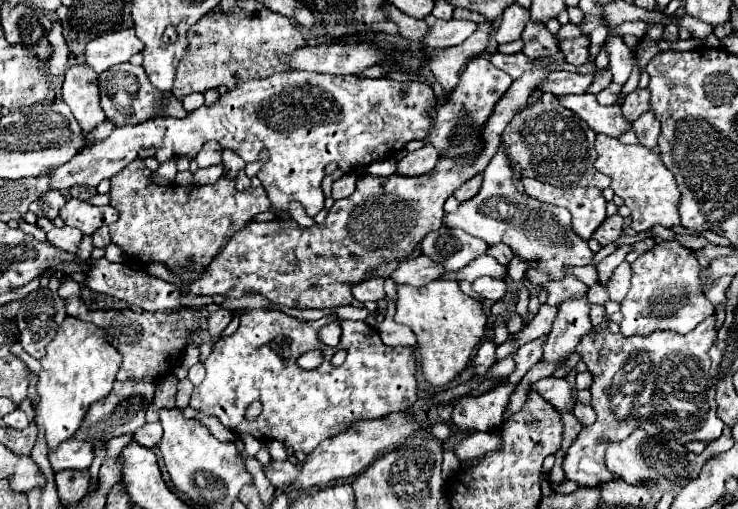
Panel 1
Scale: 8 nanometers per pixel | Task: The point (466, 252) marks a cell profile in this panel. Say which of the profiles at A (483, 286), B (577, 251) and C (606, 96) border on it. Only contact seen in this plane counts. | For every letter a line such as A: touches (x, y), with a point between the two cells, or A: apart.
A: apart
B: touches (468, 233)
C: apart

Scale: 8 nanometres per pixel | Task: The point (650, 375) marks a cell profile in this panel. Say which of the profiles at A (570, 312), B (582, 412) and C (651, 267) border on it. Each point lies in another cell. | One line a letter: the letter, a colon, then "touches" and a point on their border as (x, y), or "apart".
A: touches (582, 339)
B: touches (595, 412)
C: touches (665, 329)

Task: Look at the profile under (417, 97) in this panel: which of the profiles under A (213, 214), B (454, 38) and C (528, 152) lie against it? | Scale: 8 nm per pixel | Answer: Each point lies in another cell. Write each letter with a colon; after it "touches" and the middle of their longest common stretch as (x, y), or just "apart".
A: touches (125, 166)
B: apart
C: apart

